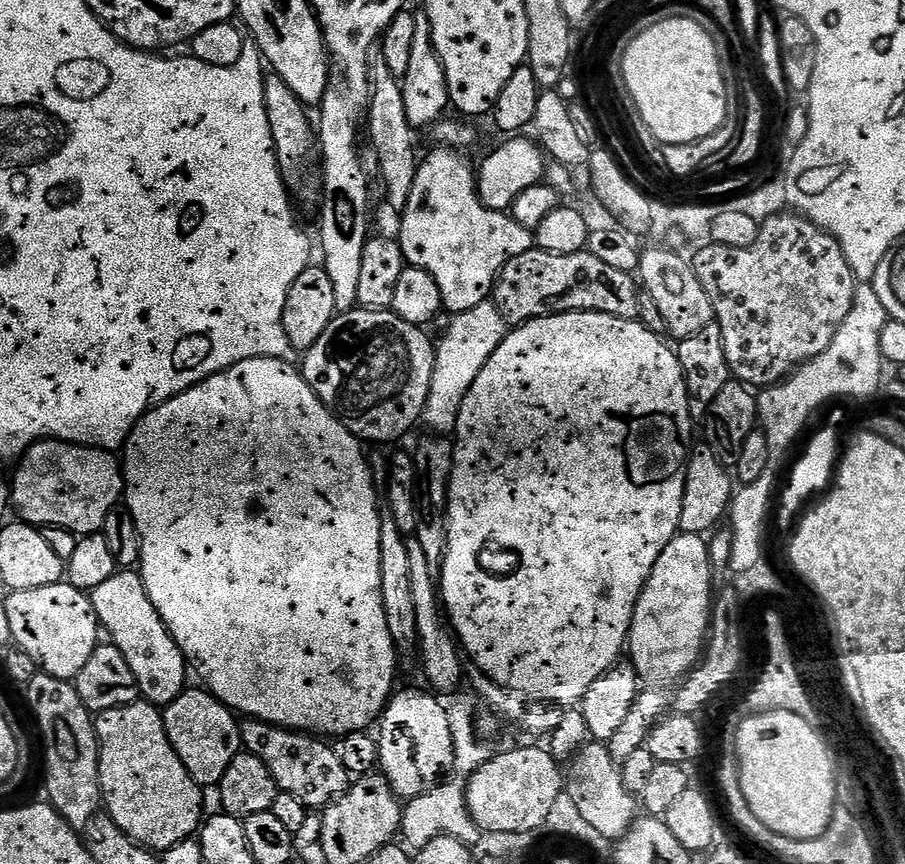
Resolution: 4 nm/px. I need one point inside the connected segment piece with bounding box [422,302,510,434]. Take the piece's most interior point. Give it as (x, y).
(471, 336)

